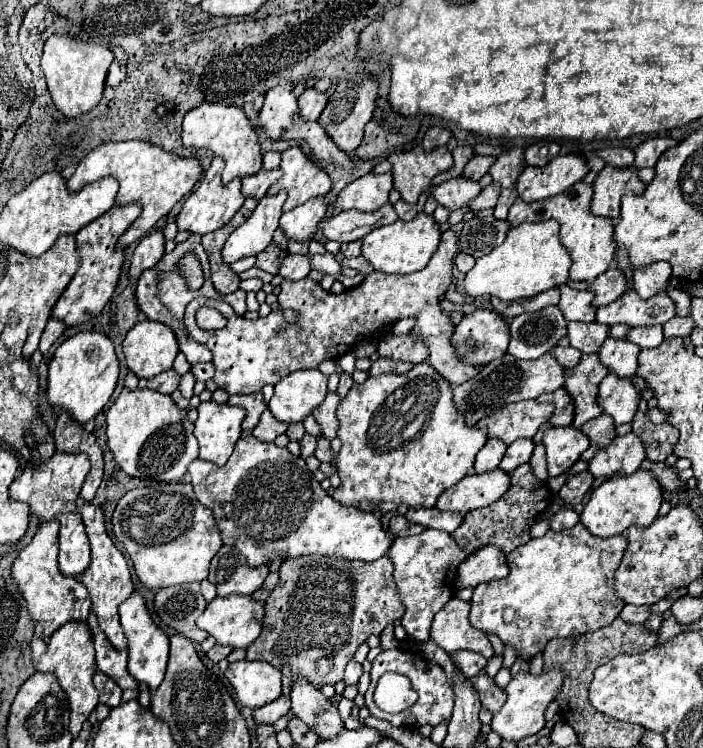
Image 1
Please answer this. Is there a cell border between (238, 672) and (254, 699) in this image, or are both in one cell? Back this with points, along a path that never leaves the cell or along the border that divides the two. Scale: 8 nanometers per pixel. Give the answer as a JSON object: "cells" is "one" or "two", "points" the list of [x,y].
{"cells":"one","points":[[246,691]]}

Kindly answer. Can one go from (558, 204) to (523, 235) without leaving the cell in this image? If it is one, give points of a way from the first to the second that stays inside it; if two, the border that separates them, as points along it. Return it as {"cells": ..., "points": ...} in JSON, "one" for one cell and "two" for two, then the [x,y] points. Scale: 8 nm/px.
{"cells":"two","points":[[510,227],[518,227],[521,223],[526,222],[541,222],[554,219],[560,225],[560,240],[565,246],[567,253],[571,256],[571,266]]}

